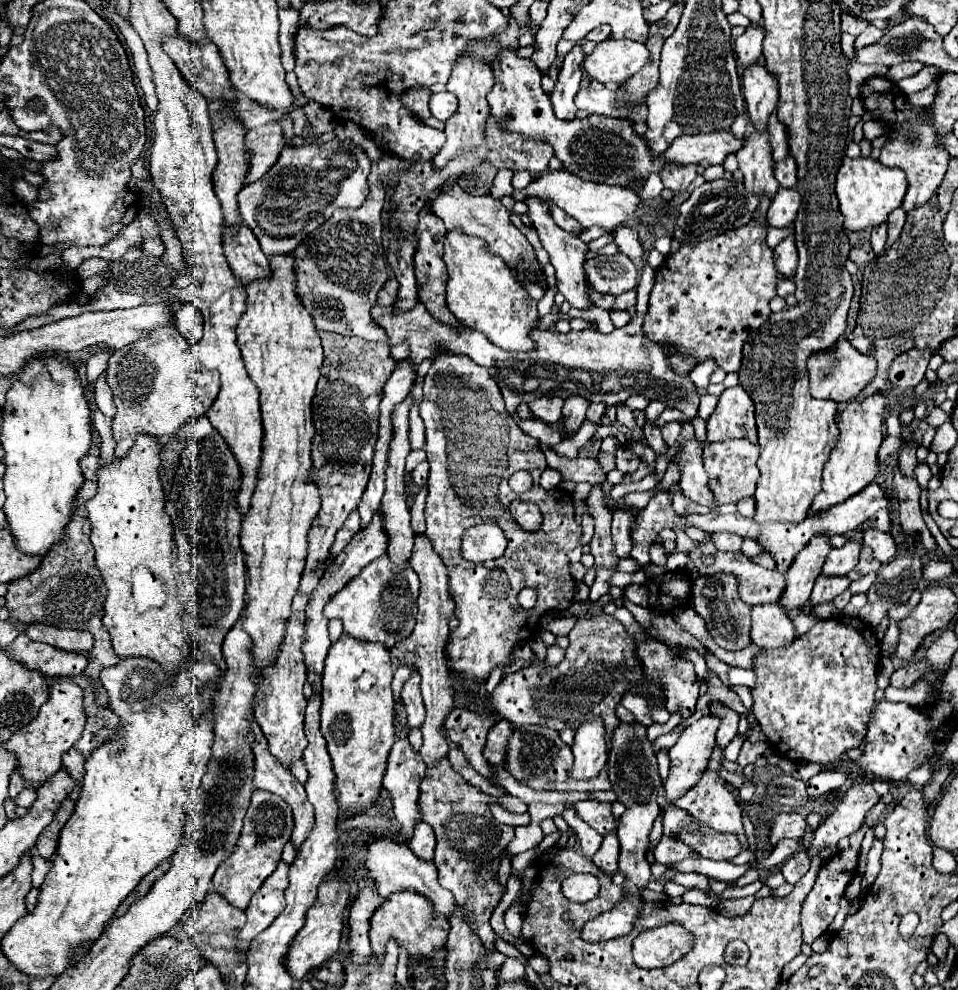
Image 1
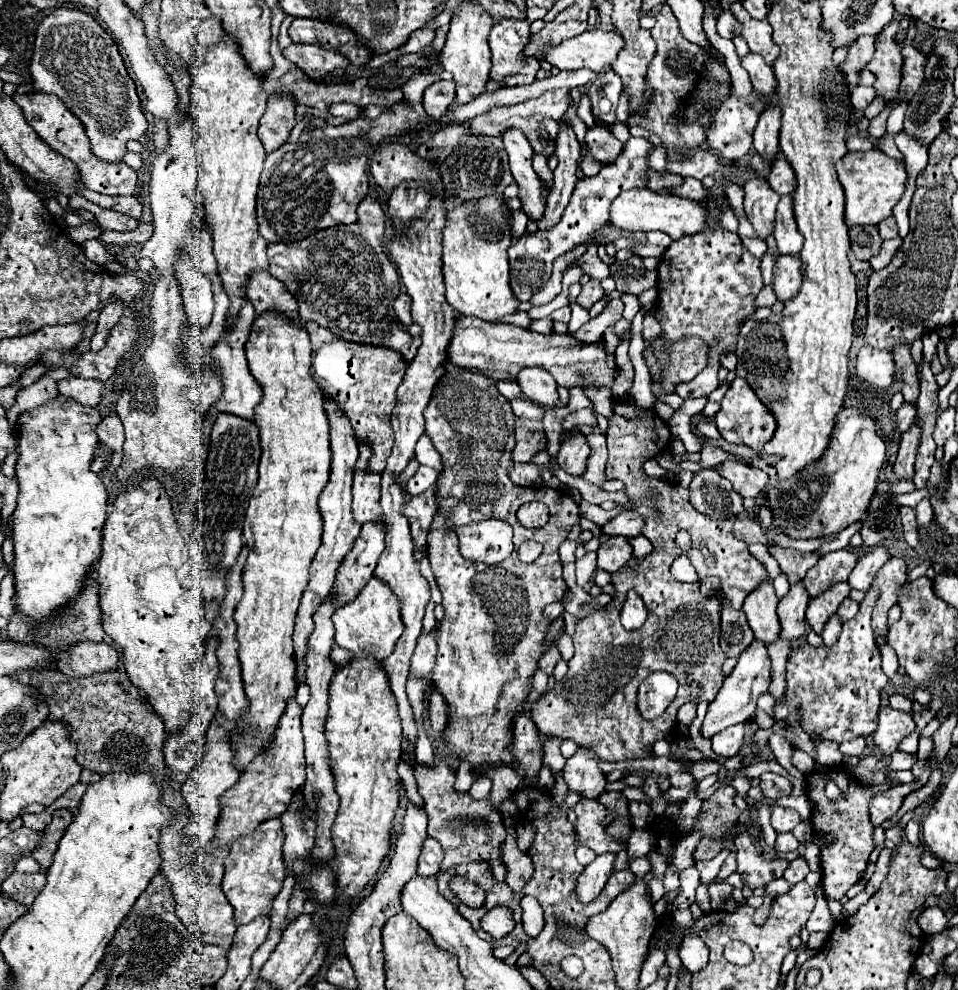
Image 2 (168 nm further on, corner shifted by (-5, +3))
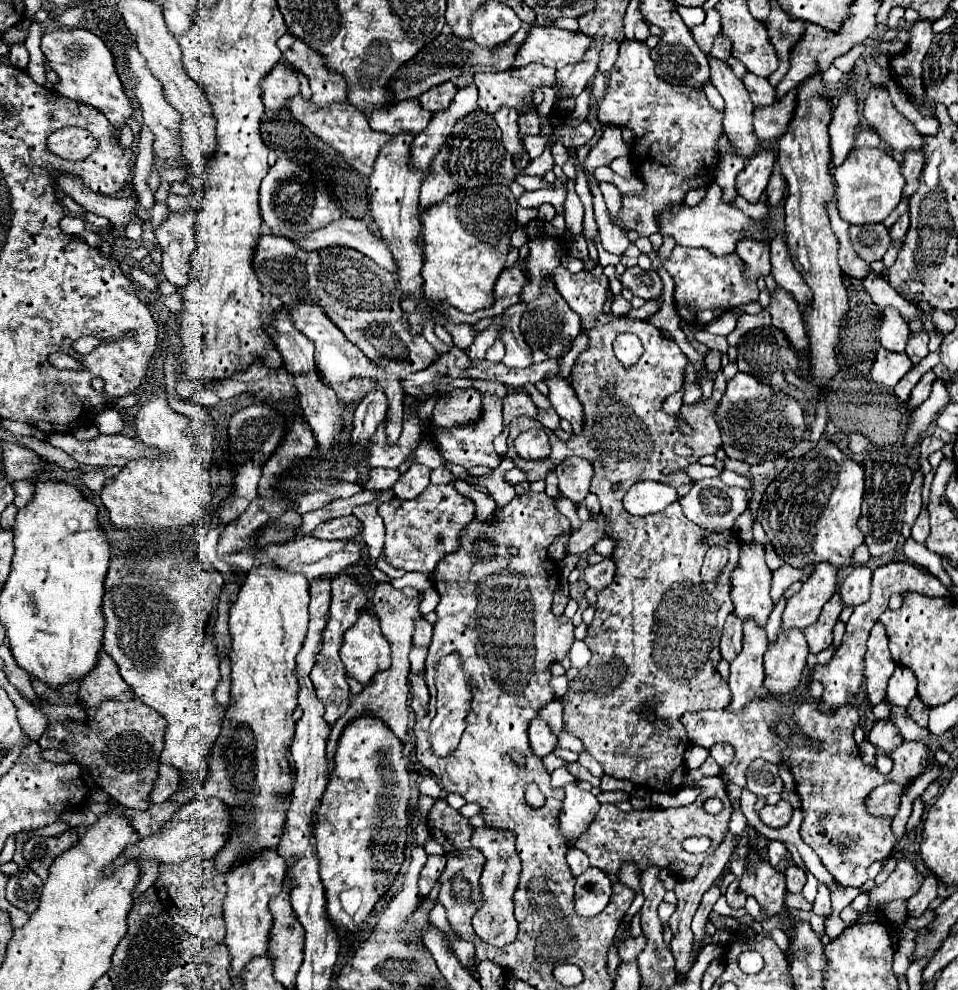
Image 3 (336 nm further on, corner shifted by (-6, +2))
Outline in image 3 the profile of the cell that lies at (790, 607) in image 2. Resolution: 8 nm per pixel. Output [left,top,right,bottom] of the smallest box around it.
[763,629,809,695]

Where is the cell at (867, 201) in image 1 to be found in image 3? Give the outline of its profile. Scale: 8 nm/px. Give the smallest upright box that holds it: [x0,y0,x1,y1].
[833,147,905,225]

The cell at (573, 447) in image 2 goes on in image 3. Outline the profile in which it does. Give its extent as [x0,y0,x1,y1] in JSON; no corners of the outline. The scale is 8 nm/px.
[557,457,593,505]

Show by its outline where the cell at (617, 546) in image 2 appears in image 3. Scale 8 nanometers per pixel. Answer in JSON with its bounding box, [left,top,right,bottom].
[583,557,615,591]

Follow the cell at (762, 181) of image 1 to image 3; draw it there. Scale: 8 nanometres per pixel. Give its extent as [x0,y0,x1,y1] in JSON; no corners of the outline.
[737,239,771,281]

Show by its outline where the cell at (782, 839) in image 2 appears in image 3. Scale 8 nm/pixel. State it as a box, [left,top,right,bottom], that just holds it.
[767,841,787,871]

